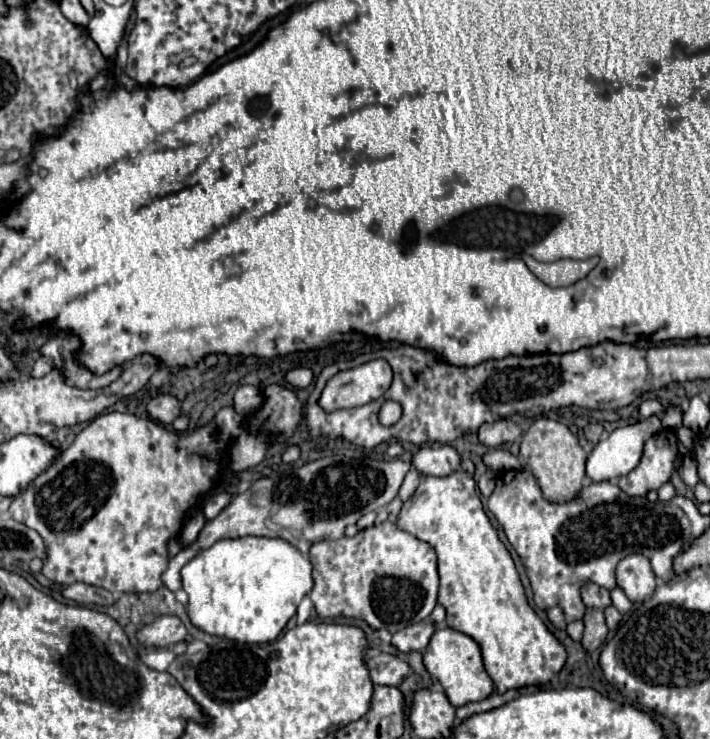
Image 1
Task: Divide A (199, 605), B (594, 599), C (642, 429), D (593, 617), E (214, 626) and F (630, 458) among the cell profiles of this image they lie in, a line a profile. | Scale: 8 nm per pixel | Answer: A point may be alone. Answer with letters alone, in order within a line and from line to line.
A E
B
C F
D

